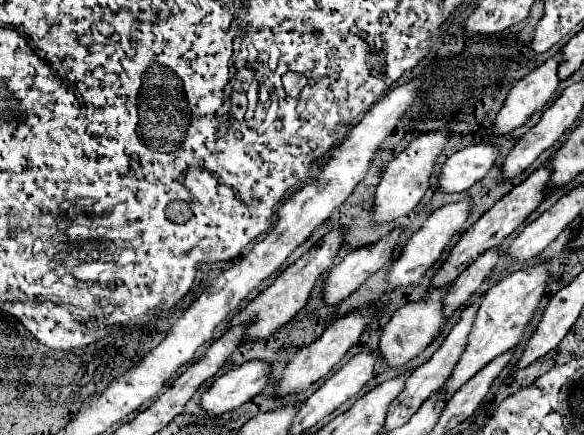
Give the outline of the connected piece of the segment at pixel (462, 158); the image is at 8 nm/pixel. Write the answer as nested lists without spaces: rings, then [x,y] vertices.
[[[471,144],[461,152],[455,152],[445,160],[439,172],[439,190],[441,192],[465,192],[477,180],[481,180],[497,162],[499,150],[489,144]]]

